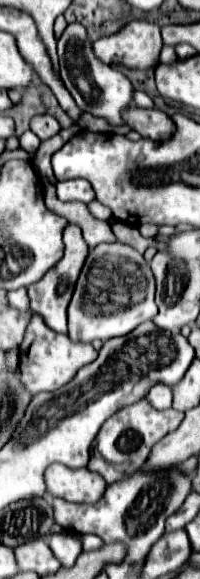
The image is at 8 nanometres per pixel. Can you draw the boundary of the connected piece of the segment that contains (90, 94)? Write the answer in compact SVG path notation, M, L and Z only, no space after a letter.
M69 24L63 36L57 40L57 44L59 44L59 74L63 84L75 98L79 110L103 118L109 126L115 128L125 126L123 110L127 110L133 104L133 84L129 82L129 78L95 58L91 42L87 40L87 32L81 24Z

